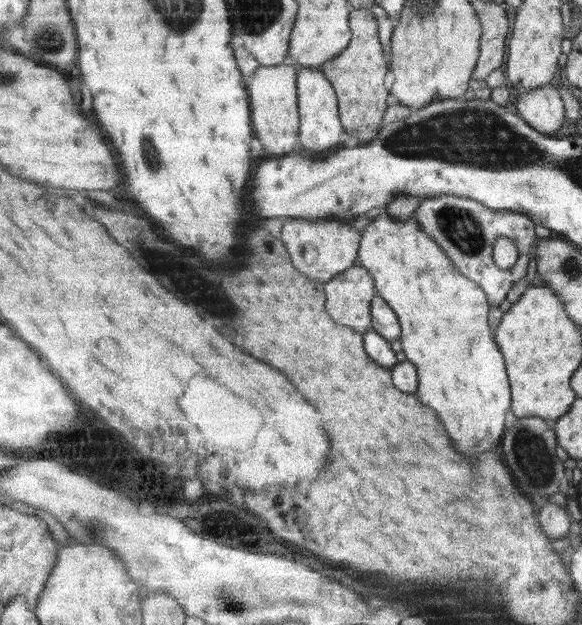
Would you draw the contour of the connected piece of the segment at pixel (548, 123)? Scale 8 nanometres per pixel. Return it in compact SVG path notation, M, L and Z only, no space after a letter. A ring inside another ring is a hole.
M539 86L519 91L517 110L534 130L542 134L564 134L565 109L555 88Z

